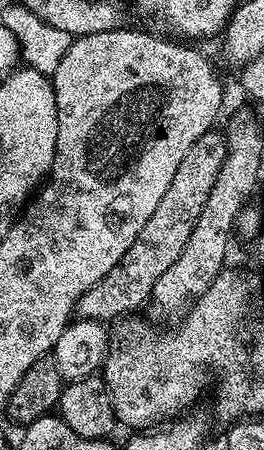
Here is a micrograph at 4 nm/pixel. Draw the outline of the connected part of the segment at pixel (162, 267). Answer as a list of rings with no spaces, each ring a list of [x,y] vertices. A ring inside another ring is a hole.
[[[213,129],[190,145],[190,153],[182,157],[182,165],[178,165],[170,189],[166,189],[162,201],[158,201],[158,209],[154,209],[150,221],[146,221],[134,246],[124,254],[122,261],[118,261],[118,265],[114,265],[114,269],[110,269],[110,273],[106,273],[106,277],[102,277],[102,281],[98,281],[98,285],[94,285],[94,289],[78,301],[75,314],[79,318],[116,321],[139,312],[136,310],[151,300],[158,277],[162,277],[162,273],[182,257],[182,249],[186,249],[186,241],[190,241],[198,213],[202,213],[202,205],[206,205],[206,197],[210,197],[210,191],[218,181],[222,161],[226,161],[228,145],[225,136],[218,132]]]

